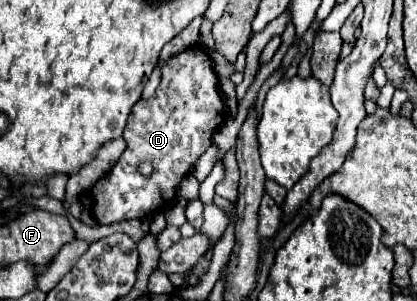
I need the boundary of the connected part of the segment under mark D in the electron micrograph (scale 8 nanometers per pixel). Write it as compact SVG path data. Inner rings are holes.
M189 47L187 51L167 59L167 63L161 67L161 83L151 99L141 99L133 105L131 115L125 125L125 141L127 149L121 155L121 159L115 163L115 167L101 177L93 189L91 189L91 199L93 199L93 215L101 225L111 225L119 221L129 221L129 219L143 219L147 215L153 215L157 211L165 211L169 205L175 203L177 197L177 185L179 181L193 169L195 161L207 151L211 145L213 131L221 127L225 121L227 107L219 91L219 77L213 71L211 57L207 51L199 47ZM143 161L149 161L153 165L151 175L143 175L139 171L139 165Z

